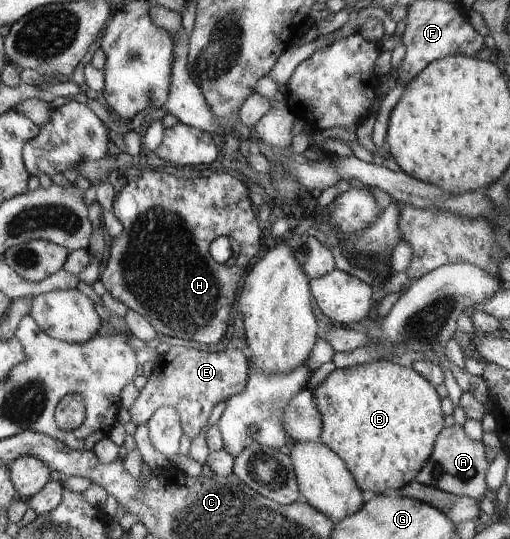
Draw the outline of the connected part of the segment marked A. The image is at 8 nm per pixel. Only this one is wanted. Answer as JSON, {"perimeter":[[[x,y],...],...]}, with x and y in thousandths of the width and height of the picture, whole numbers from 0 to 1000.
{"perimeter":[[[892,787],[873,792],[853,816],[849,842],[818,878],[816,891],[833,902],[941,931],[963,917],[961,907],[955,905],[957,868],[959,853],[951,850],[951,827],[943,820],[920,816],[908,801],[908,790]]]}

